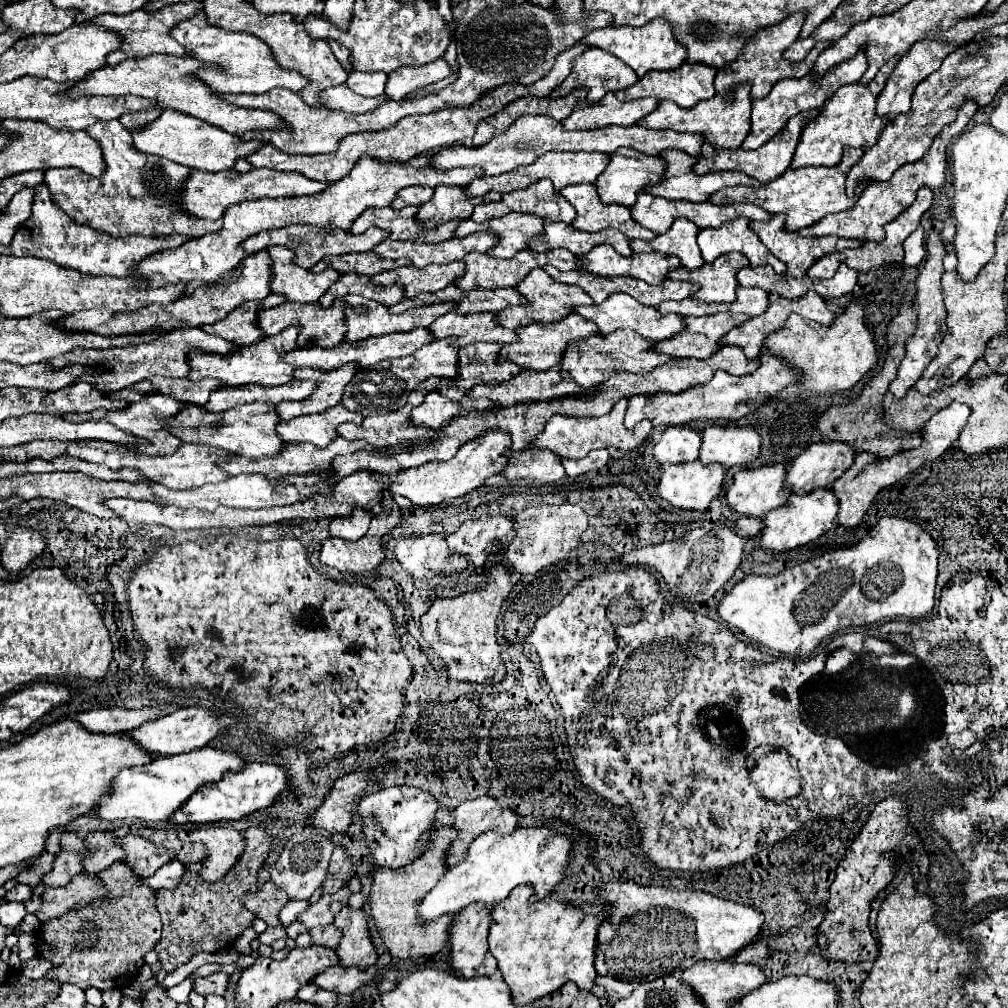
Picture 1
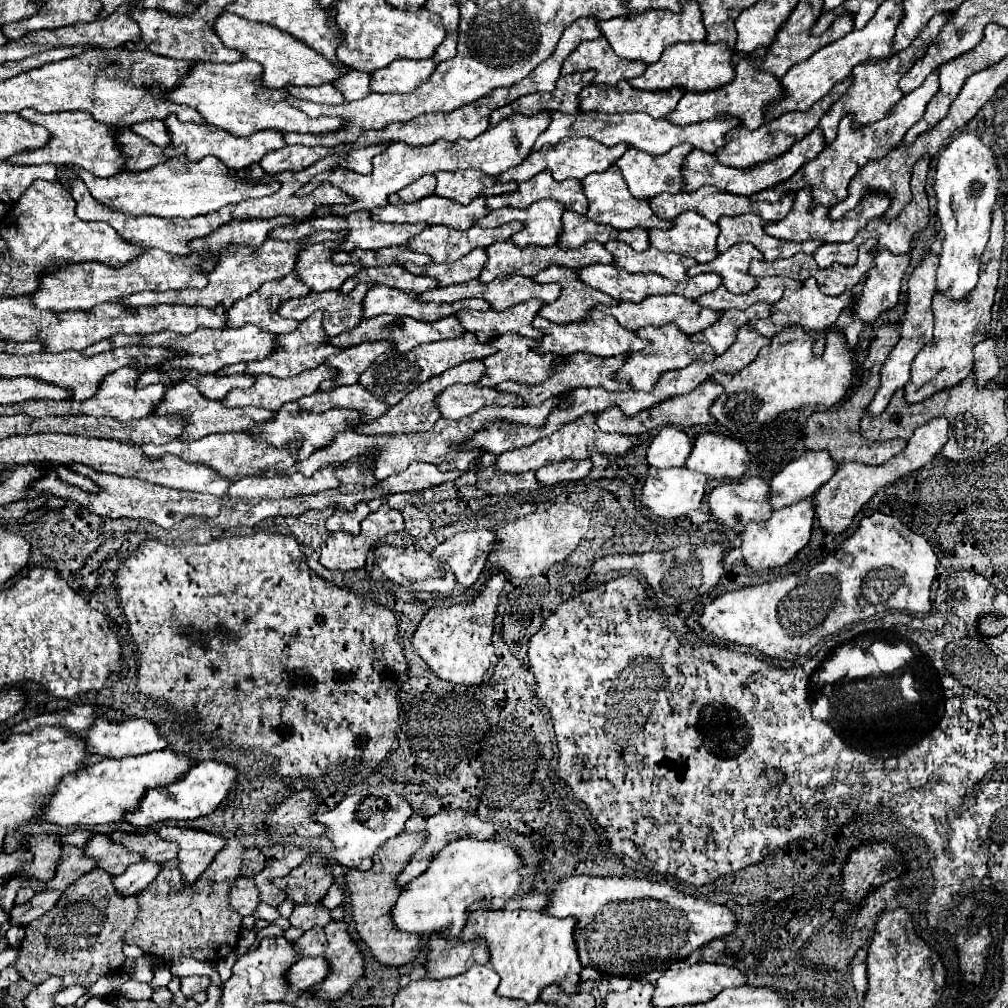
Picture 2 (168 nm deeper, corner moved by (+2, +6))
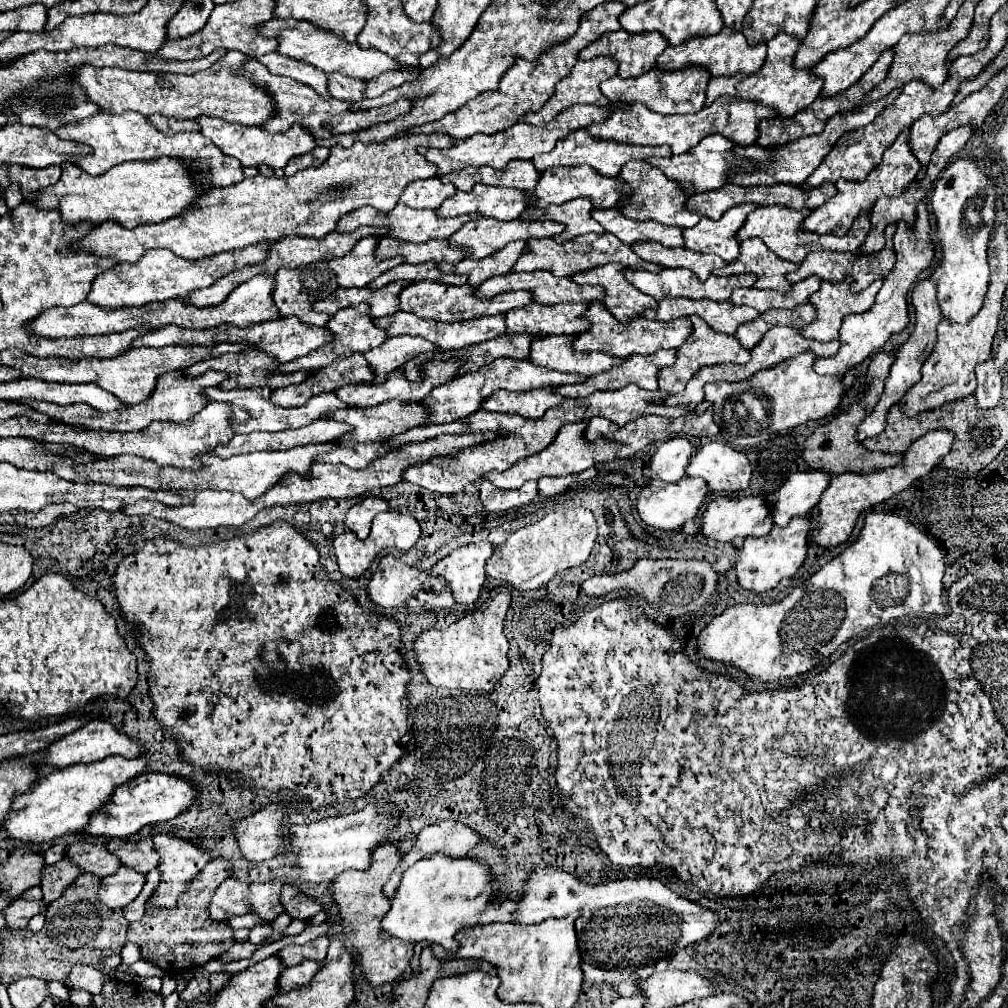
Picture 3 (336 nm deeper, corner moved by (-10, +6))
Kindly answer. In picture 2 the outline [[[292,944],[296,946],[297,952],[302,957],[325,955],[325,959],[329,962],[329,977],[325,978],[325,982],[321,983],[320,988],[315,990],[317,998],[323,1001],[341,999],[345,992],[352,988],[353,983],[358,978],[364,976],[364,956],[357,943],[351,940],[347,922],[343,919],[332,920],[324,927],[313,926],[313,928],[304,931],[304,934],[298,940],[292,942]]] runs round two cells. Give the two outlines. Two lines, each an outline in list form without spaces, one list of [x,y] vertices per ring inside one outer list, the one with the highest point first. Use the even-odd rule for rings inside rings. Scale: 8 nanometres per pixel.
[[[332,920],[324,926],[324,931],[328,942],[324,955],[330,974],[315,993],[323,1001],[334,1001],[341,999],[353,983],[364,976],[364,956],[357,943],[351,940],[345,920]]]
[[[313,926],[304,931],[298,940],[292,942],[296,946],[297,952],[302,957],[316,957],[324,955],[328,948],[324,927]]]

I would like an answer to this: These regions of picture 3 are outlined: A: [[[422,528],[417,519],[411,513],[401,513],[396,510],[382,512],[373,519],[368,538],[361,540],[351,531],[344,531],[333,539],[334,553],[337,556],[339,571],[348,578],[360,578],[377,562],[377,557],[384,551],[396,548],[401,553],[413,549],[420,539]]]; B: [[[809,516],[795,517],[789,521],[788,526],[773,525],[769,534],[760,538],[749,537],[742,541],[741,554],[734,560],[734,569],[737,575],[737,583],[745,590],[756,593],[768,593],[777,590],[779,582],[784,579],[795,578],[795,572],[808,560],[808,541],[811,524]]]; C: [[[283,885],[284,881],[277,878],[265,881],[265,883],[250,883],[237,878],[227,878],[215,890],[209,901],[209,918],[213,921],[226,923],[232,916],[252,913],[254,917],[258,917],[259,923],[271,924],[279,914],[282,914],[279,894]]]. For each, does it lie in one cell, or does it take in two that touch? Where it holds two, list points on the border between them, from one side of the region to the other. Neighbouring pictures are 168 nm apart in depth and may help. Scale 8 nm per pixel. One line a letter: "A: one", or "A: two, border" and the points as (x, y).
A: one
B: one
C: two, border (250, 883), (246, 896), (250, 912)

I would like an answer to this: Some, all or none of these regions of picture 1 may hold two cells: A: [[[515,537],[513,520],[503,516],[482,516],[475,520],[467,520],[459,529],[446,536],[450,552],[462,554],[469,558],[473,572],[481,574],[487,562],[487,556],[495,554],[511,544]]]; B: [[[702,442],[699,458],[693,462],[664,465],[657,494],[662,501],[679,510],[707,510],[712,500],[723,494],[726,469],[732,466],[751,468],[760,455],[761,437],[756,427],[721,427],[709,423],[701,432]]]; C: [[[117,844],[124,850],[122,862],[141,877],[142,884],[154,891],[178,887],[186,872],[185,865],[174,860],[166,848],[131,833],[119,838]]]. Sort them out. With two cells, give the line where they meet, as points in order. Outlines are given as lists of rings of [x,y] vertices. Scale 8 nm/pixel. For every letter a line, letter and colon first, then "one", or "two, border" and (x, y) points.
A: one
B: two, border (697, 459), (704, 465), (716, 462), (725, 469)
C: two, border (173, 858), (151, 875), (141, 877)

